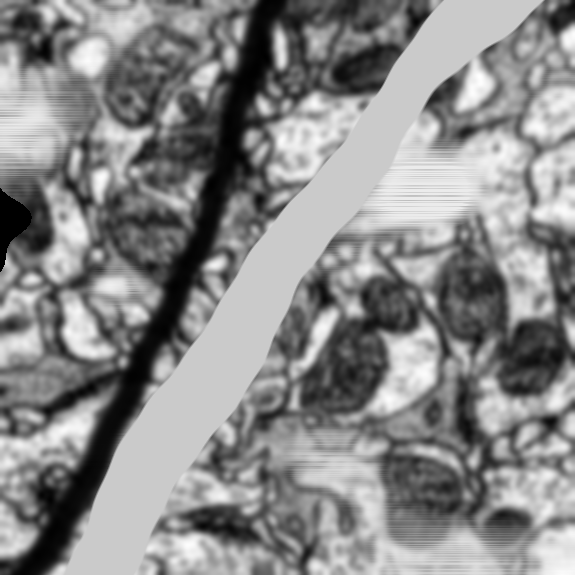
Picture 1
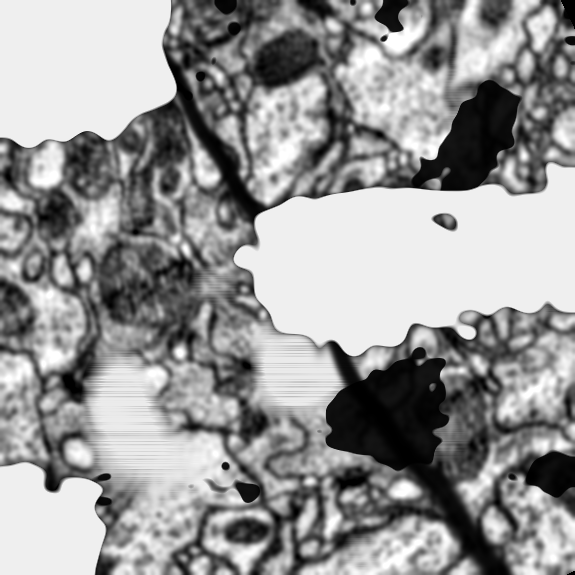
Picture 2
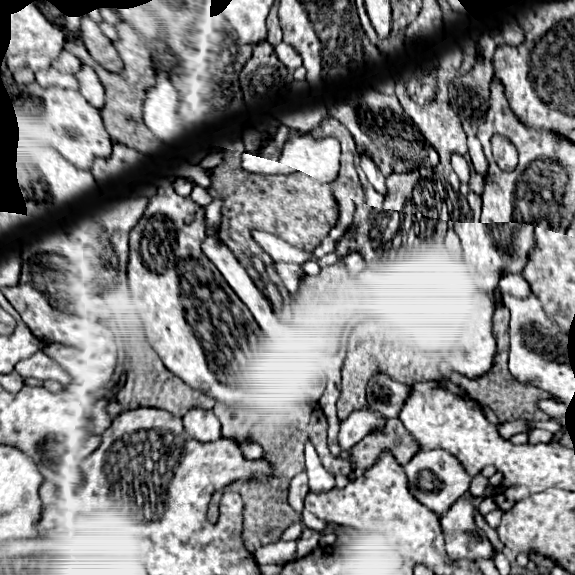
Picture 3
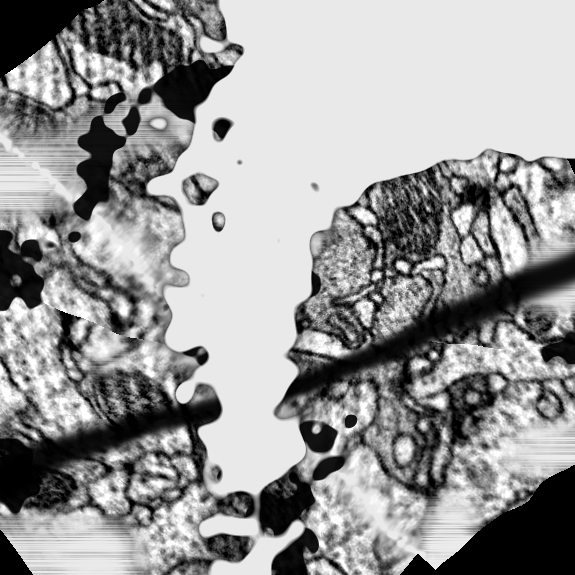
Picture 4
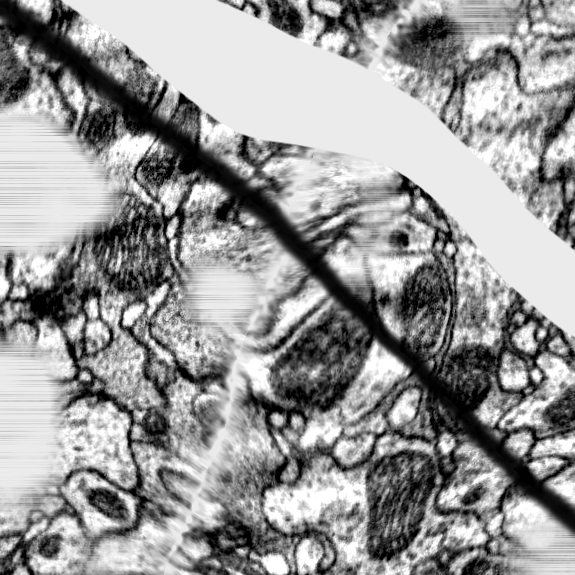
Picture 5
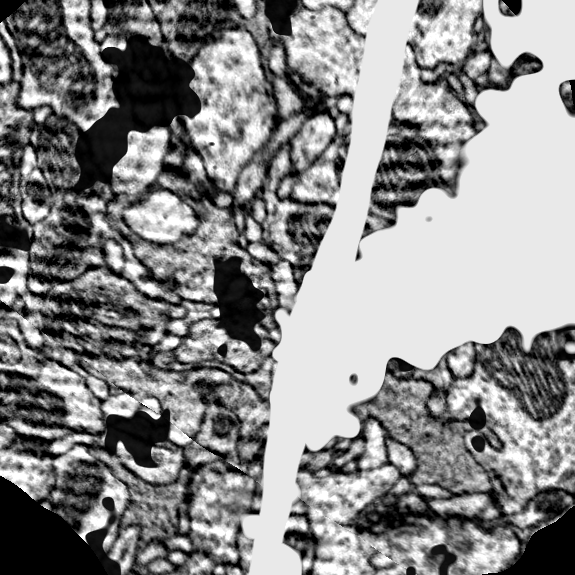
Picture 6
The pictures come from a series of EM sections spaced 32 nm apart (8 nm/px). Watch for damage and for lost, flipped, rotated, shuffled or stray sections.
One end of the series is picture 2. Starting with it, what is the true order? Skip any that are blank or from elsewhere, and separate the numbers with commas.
2, 5, 4, 1, 3, 6

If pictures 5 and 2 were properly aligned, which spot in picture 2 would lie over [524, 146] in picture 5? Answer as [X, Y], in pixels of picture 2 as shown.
[422, 96]

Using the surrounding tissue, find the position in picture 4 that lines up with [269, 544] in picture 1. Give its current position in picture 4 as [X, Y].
[448, 452]

